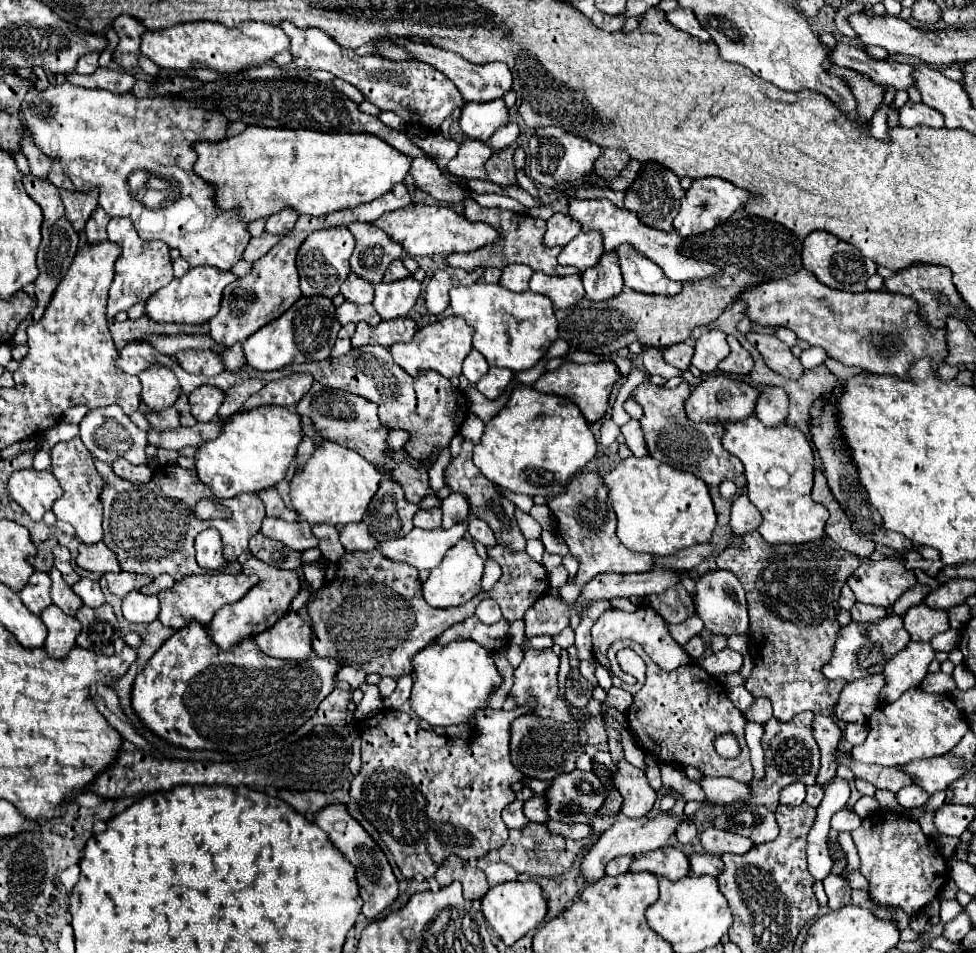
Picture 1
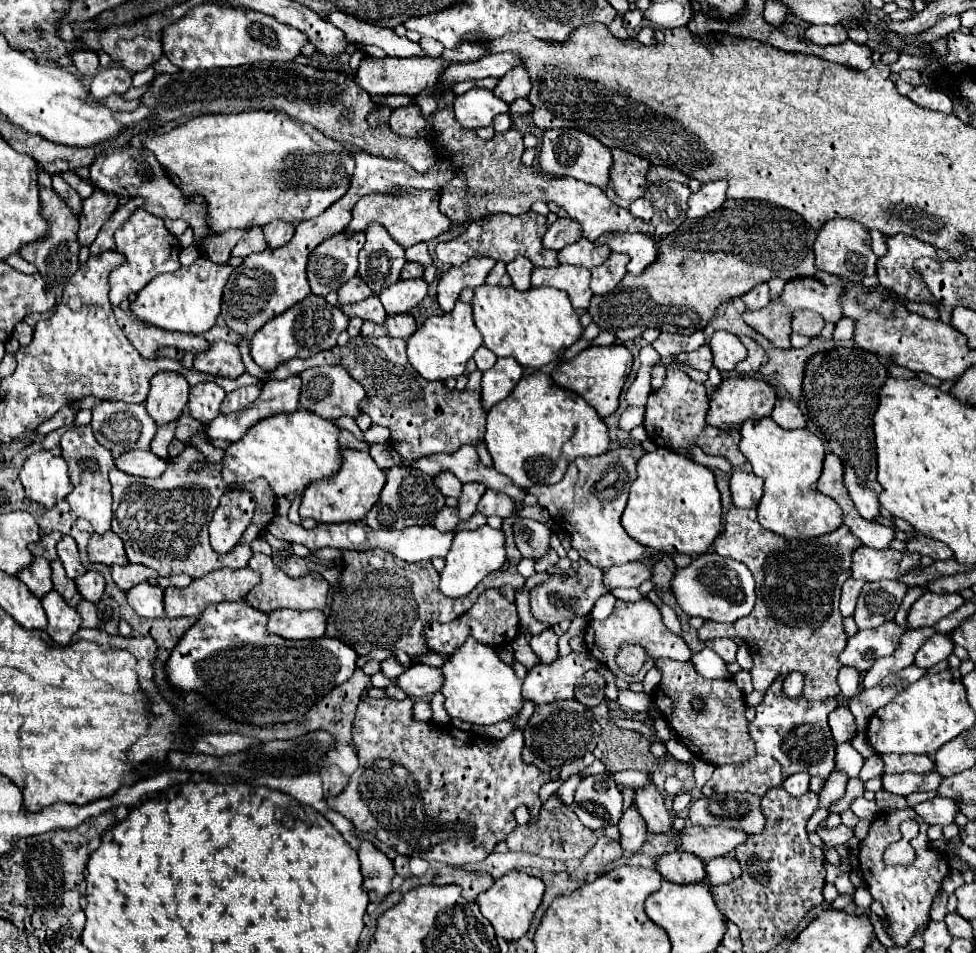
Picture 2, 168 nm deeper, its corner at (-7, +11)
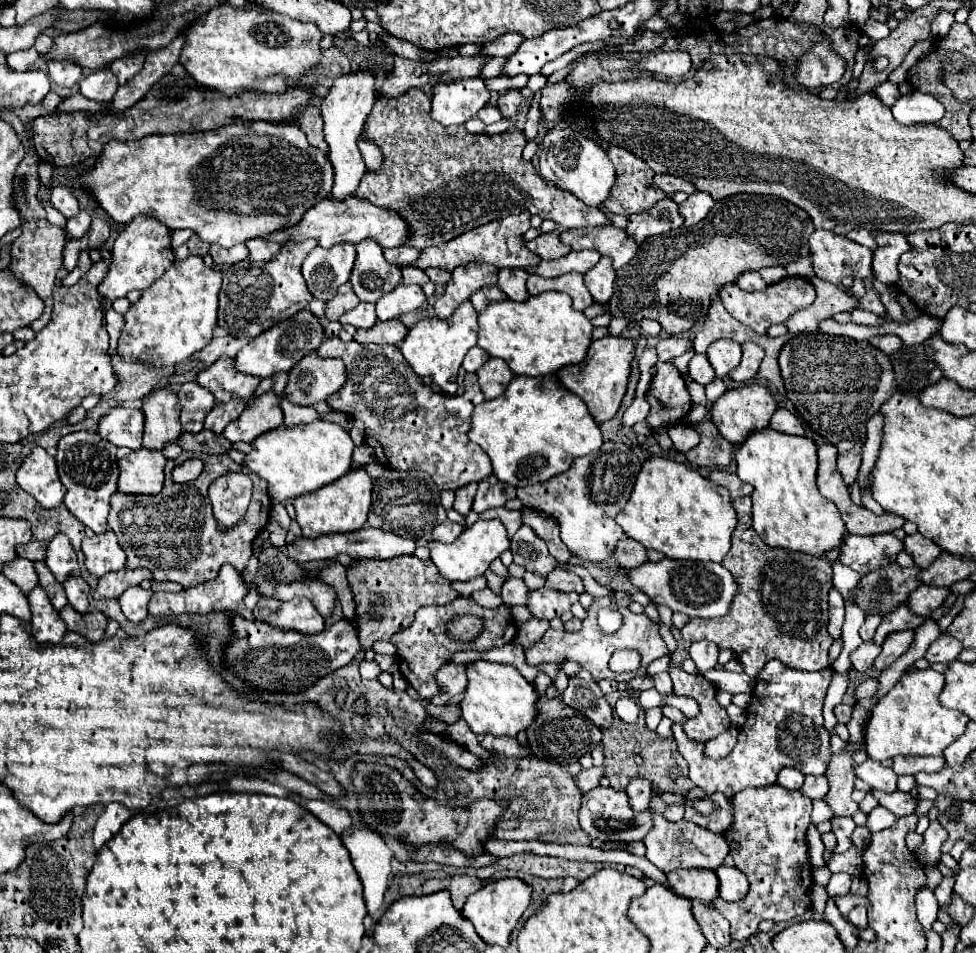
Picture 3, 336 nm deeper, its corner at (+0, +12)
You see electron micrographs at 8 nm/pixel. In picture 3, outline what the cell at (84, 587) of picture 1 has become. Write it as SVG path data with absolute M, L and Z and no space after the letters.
M69 578L63 588L69 604L81 614L85 614L89 610L89 584L83 578Z

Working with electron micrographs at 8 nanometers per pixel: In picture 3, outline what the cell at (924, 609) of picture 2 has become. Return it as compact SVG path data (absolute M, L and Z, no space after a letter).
M921 584L909 596L909 608L917 616L931 616L931 612L937 610L945 602L947 596L949 596L949 588L945 588L945 586Z

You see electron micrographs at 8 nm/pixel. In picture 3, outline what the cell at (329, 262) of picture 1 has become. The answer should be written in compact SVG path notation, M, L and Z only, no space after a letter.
M337 244L333 248L313 248L313 252L303 262L303 278L309 286L309 292L329 302L339 286L343 286L355 262L355 246L353 244Z

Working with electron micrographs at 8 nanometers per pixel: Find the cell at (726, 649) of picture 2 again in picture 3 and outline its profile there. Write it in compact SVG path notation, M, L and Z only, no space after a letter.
M693 642L691 644L691 660L695 662L695 666L699 668L701 674L705 674L707 670L713 670L717 666L717 656L719 656L719 648L713 642Z

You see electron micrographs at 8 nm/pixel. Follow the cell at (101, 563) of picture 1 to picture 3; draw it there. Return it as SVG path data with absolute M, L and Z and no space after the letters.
M107 530L105 534L85 538L83 540L83 554L85 566L97 578L105 576L107 572L115 572L125 568L125 552L117 542L117 536Z

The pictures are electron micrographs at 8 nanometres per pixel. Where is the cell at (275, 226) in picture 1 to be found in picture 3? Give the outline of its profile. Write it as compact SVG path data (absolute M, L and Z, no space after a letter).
M251 238L247 242L247 248L249 248L249 260L253 260L253 262L267 262L281 250L281 244L271 242L271 240Z

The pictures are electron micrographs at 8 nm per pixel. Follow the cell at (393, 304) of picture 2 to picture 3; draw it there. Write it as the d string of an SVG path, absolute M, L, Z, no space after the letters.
M399 284L393 292L383 294L377 302L377 318L383 320L391 320L391 318L399 318L407 312L417 310L421 304L425 302L425 294L421 290L421 286L405 286Z

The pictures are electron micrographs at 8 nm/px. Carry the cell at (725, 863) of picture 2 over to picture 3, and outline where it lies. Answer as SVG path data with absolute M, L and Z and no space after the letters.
M719 866L715 874L719 878L719 896L723 900L735 902L735 900L745 898L745 894L749 892L749 882L745 874L737 870L735 866Z

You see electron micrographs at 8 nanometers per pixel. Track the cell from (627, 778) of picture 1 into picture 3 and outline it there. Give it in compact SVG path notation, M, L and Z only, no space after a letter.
M653 812L653 828L645 836L643 844L647 846L645 858L649 862L653 862L657 868L661 868L665 874L671 870L677 870L677 868L717 870L729 854L729 846L719 834L713 834L711 830L705 830L705 828L701 828L693 822L687 822L687 820L669 822L657 812Z

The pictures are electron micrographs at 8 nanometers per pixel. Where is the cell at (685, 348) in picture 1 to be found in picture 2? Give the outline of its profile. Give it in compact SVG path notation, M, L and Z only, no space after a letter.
M704 343L702 347L690 351L684 355L684 361L690 363L690 367L694 369L700 369L700 371L708 371L712 367L712 353L710 353L710 347Z

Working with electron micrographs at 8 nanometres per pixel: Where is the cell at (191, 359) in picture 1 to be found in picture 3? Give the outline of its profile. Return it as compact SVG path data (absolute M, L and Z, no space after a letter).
M219 358L213 366L197 376L197 382L215 396L217 404L225 404L231 398L255 400L255 388L261 380L237 372L233 368L233 360Z

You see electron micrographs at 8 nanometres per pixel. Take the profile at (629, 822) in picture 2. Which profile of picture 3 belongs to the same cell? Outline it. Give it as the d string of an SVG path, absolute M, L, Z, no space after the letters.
M633 778L627 786L627 794L633 810L647 810L651 800L651 784L645 778Z

